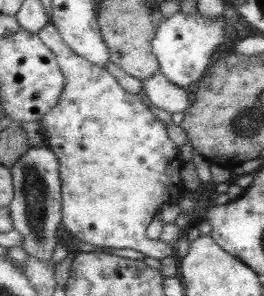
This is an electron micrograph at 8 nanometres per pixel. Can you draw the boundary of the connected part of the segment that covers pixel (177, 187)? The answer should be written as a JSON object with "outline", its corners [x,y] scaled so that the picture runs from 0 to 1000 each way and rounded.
{"outline":[[[174,84],[144,122],[216,186],[254,260],[220,358],[152,405],[178,436],[178,480],[227,547],[239,764],[303,821],[386,838],[511,841],[545,865],[606,882],[633,868],[659,872],[667,848],[648,828],[553,794],[561,760],[595,733],[610,699],[670,686],[705,639],[682,584],[697,554],[682,534],[682,500],[636,463],[629,422],[591,402],[530,321],[470,301],[428,247],[295,186],[242,142],[205,84]]]}

